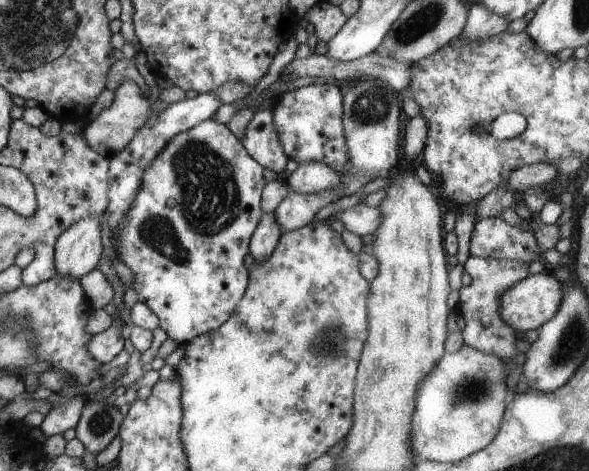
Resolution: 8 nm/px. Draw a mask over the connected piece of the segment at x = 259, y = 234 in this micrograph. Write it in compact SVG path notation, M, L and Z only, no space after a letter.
M262 212L248 243L248 253L254 259L253 265L258 266L271 255L281 233L274 214Z

